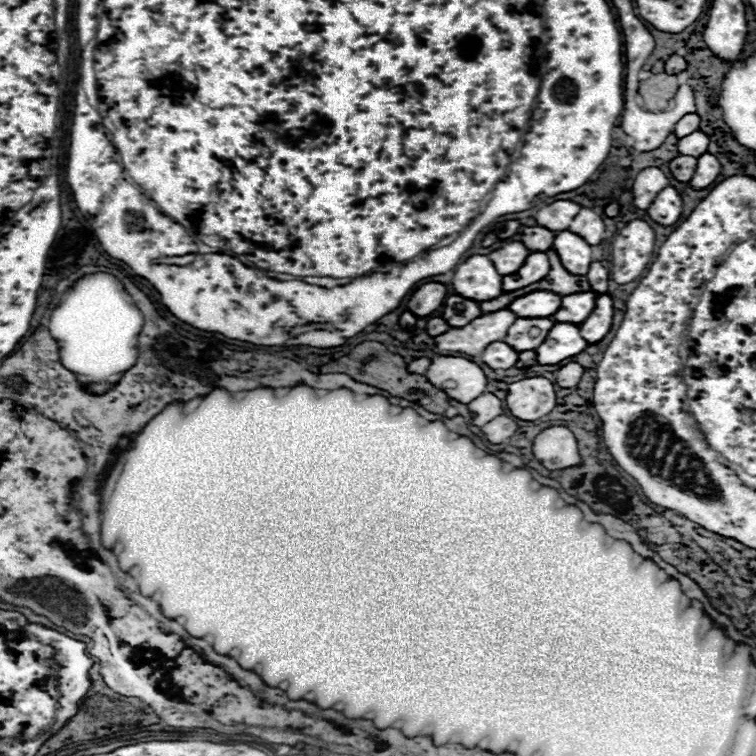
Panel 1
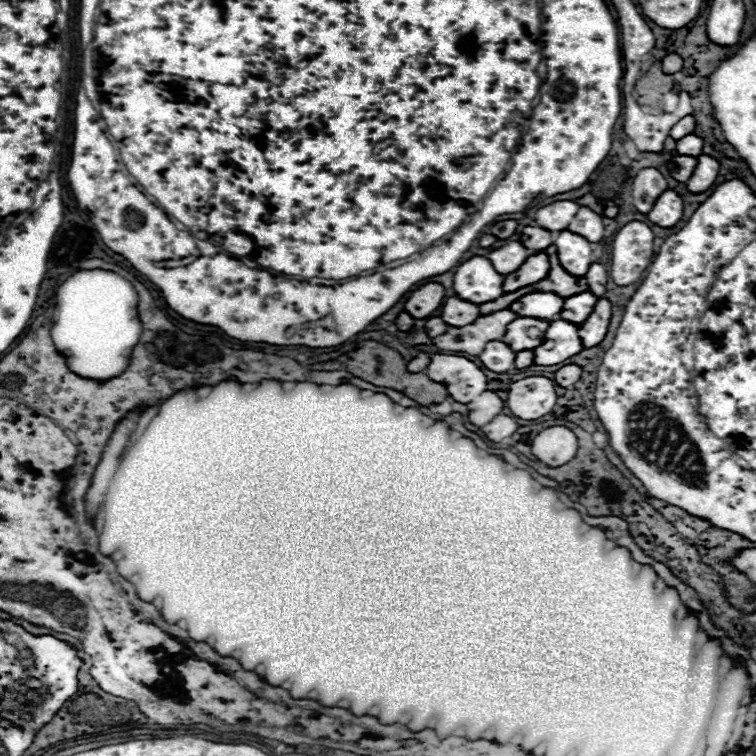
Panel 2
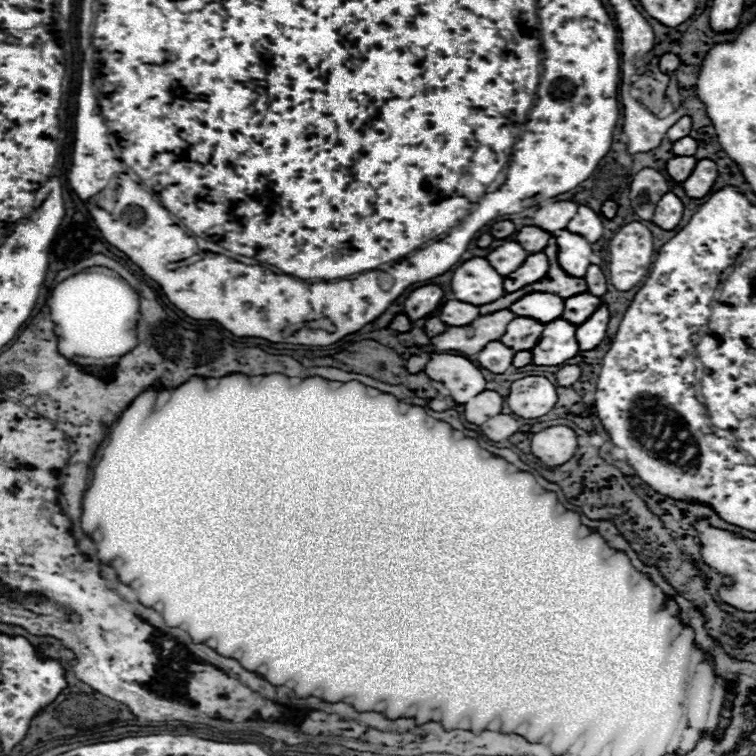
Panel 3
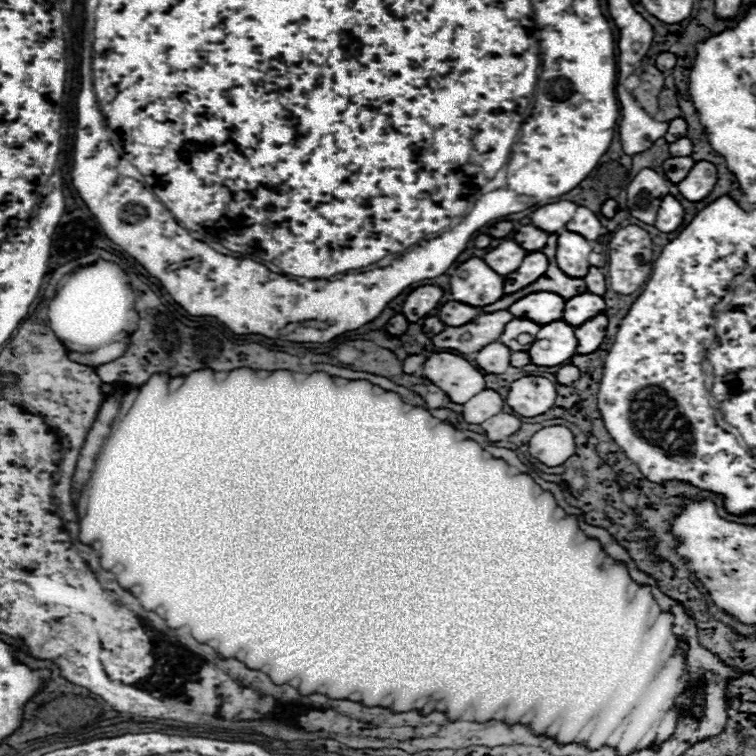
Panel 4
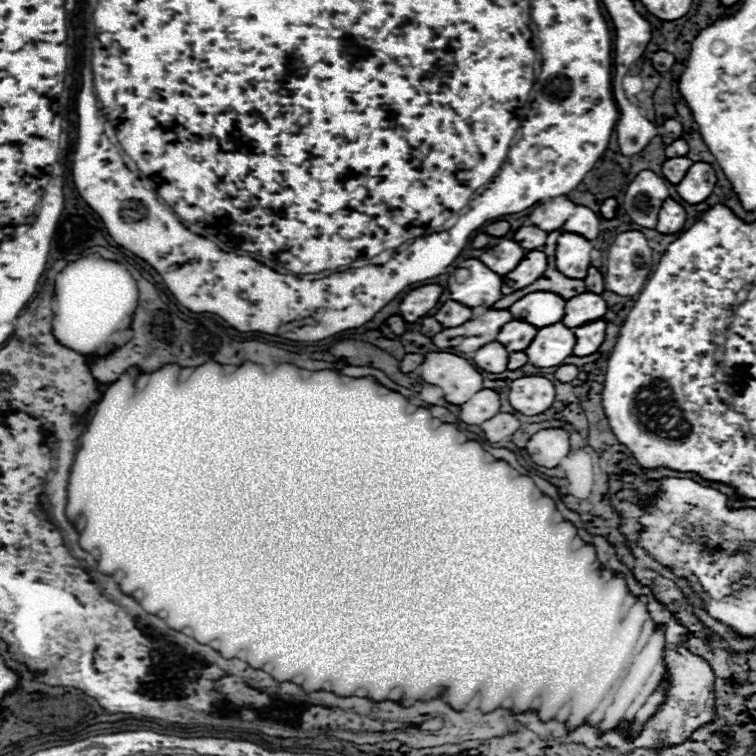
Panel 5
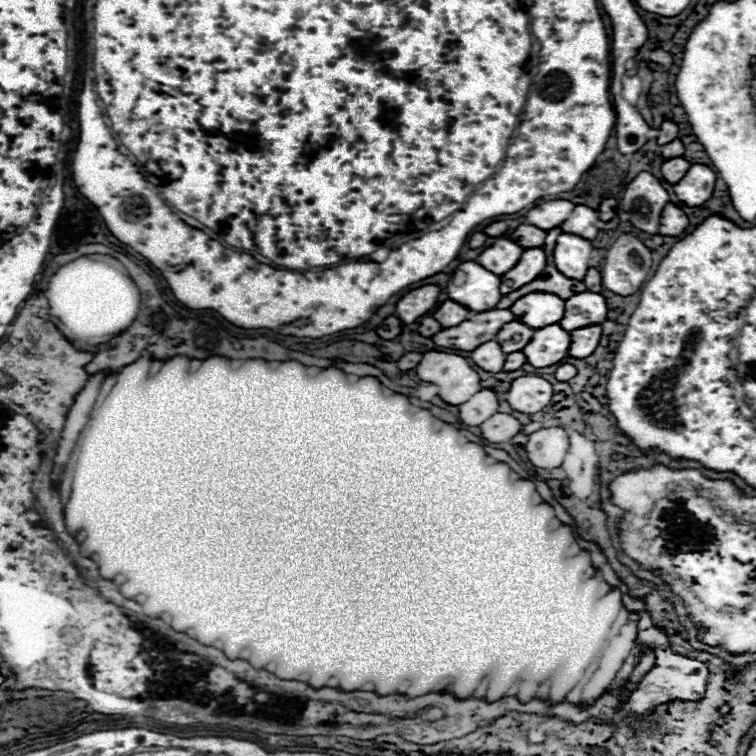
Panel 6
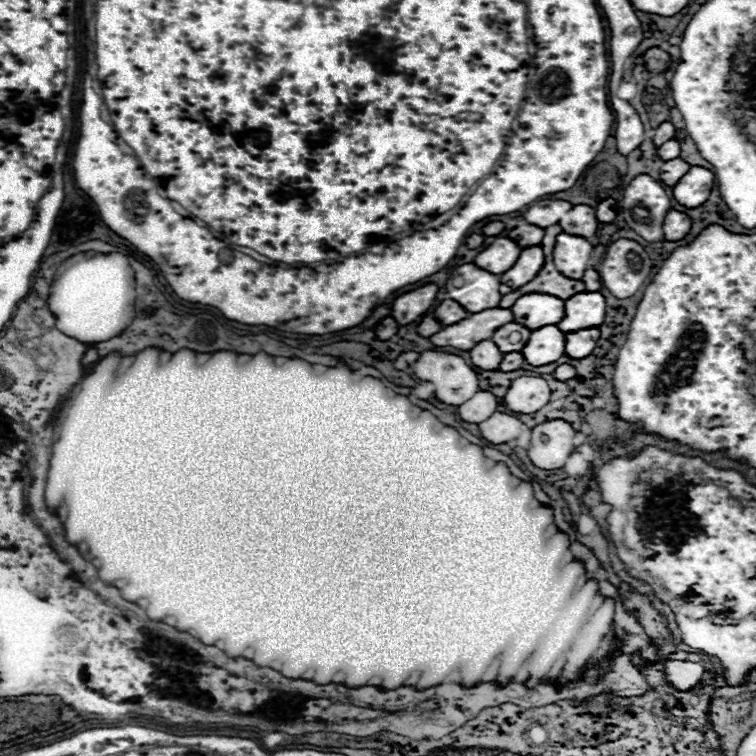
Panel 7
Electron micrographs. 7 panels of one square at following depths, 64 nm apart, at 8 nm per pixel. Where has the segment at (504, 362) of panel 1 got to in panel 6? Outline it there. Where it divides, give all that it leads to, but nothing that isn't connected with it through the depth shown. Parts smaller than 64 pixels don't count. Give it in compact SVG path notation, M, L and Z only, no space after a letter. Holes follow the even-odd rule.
M490 340L472 350L472 362L486 372L502 372L506 354L500 350L500 344Z

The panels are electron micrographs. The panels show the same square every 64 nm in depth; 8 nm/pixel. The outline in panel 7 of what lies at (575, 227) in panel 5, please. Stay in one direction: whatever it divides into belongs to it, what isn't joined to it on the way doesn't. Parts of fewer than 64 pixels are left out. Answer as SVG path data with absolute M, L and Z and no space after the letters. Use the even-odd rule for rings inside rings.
M574 206L572 210L568 210L564 214L564 218L558 222L562 226L564 232L568 234L576 234L576 236L584 236L590 238L596 234L598 230L598 220L594 216L594 208L590 206Z

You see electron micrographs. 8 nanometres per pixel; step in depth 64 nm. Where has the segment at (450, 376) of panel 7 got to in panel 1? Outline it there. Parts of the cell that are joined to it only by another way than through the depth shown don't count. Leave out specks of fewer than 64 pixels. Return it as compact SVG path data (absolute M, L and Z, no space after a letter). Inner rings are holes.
M434 356L424 376L462 404L468 404L486 392L486 376L482 368L466 358Z

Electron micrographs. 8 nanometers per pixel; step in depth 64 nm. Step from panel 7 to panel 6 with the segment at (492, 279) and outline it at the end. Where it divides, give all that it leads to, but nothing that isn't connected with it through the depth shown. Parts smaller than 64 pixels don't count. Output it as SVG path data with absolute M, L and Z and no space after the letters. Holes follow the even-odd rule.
M464 262L458 266L458 270L466 274L466 280L462 286L454 286L452 282L448 282L448 296L474 312L480 312L484 308L496 308L502 298L500 276L488 272L476 262Z

